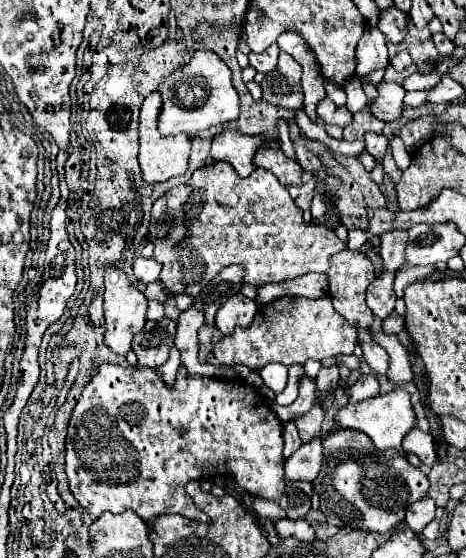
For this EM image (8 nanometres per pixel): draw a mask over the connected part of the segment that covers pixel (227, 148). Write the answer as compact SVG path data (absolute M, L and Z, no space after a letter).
M224 130L212 140L212 158L214 160L226 160L234 166L236 174L240 178L248 178L254 166L254 156L262 148L278 148L278 138L268 138L262 134L248 136L238 130Z

